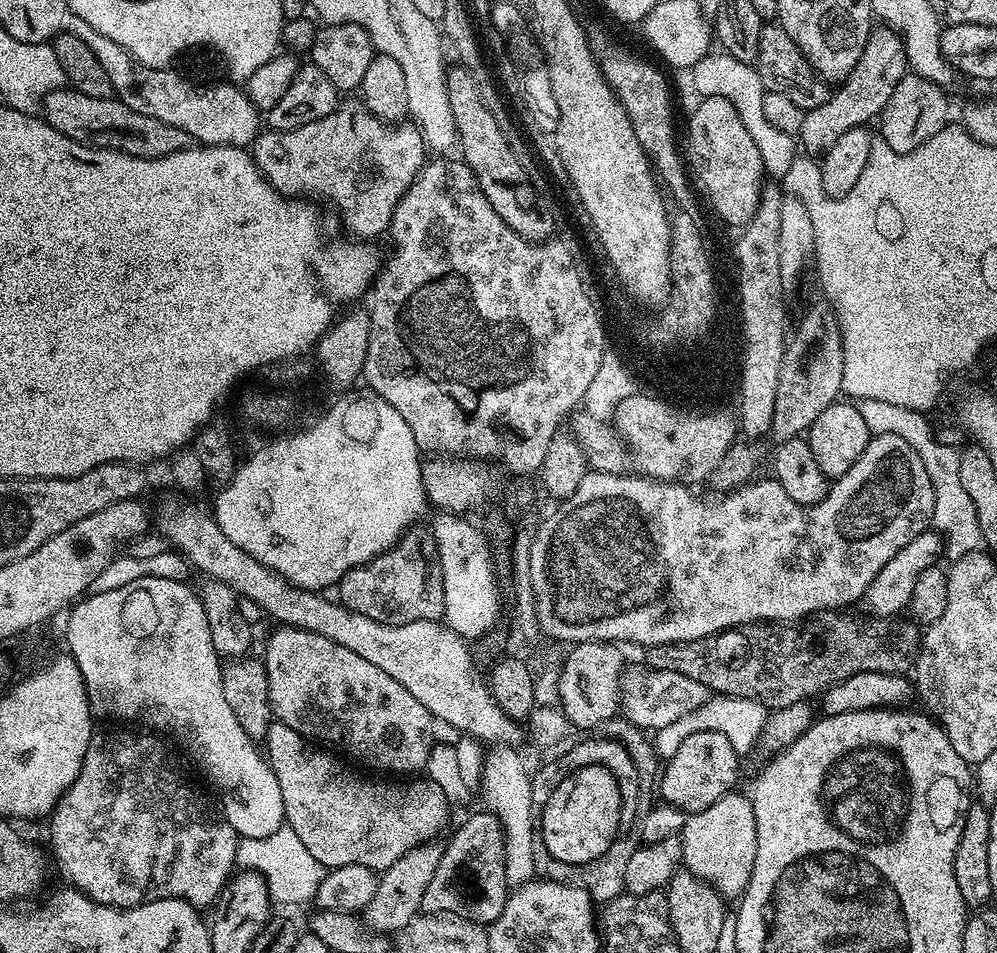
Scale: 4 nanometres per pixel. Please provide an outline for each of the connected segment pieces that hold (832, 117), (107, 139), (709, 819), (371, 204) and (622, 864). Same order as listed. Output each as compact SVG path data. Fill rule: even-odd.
M883 26L873 27L872 33L868 36L866 46L862 50L862 58L858 62L858 66L854 66L854 70L850 70L850 74L837 87L840 89L837 92L835 89L822 106L818 106L814 110L804 112L801 115L800 136L798 132L799 143L803 147L805 144L810 151L817 152L817 154L827 152L828 149L834 146L834 142L838 142L838 138L842 138L842 134L867 125L869 123L867 120L875 121L879 117L880 111L886 106L886 102L890 102L890 94L894 94L894 86L898 86L898 82L902 82L902 78L909 75L909 72L906 50L900 35L892 28Z
M71 86L59 88L44 96L42 116L50 126L54 126L54 130L78 142L90 144L93 148L113 148L115 152L125 152L138 158L162 158L166 154L193 147L194 144L192 136L186 134L186 130L178 130L178 126L166 126L166 122L158 122L158 118L138 114L138 110L130 110L130 106L115 98L90 98Z
M733 790L726 793L722 798L718 798L718 802L714 802L714 806L706 806L706 810L698 810L691 813L684 821L684 828L679 834L680 841L682 842L682 850L684 851L683 867L689 872L693 872L698 878L702 878L710 886L714 886L716 891L724 897L725 901L736 902L743 896L744 891L748 889L750 882L750 874L754 874L754 858L758 854L758 830L756 829L756 819L754 818L754 806L752 805L751 795L740 793L740 790Z
M356 102L353 108L338 106L326 114L326 118L318 118L318 122L306 122L306 126L298 126L294 130L261 131L252 141L250 151L261 174L277 192L289 198L325 196L340 211L340 220L348 231L345 233L364 242L389 231L398 202L416 181L416 175L426 163L426 145L415 124L379 120L360 102Z
M540 813L532 815L531 825L533 831L533 861L535 877L541 880L562 881L564 883L575 883L587 889L593 901L600 904L608 903L614 897L624 892L624 884L627 871L627 863L636 849L640 848L643 840L638 832L634 832L636 824L628 822L628 826L619 826L619 833L616 834L614 842L607 848L606 853L599 855L588 863L572 864L561 862L550 854L546 842L542 838L542 820Z

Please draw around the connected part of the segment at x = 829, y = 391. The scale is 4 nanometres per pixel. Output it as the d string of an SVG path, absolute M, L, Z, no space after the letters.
M820 298L817 304L808 308L808 313L796 328L796 338L787 343L778 376L778 391L774 404L774 418L771 420L769 437L775 443L795 440L801 437L814 419L834 404L843 388L842 371L845 361L842 346L842 330L838 314L827 299Z

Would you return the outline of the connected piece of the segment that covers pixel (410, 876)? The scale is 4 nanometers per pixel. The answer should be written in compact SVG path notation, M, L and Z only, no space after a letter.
M443 843L420 844L407 852L398 862L394 862L394 866L386 869L379 877L377 893L367 906L367 923L374 926L376 931L385 934L400 931L403 933L421 911L422 894L426 894L426 886L430 886L430 878L434 878L434 870L438 870L438 862L443 853Z

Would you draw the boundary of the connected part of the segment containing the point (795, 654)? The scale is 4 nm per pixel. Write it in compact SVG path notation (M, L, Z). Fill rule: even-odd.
M836 610L831 612L817 612L816 615L808 617L807 620L801 620L795 624L778 624L775 622L765 622L763 624L743 624L740 628L729 628L726 632L718 632L714 636L707 636L701 640L687 640L681 644L653 644L647 649L648 660L647 667L650 669L660 669L662 671L677 671L678 674L684 674L688 678L694 678L695 681L706 686L712 694L721 696L737 696L744 699L756 699L765 705L769 710L794 706L811 701L811 696L819 697L830 686L842 682L846 678L851 678L854 674L863 672L881 672L882 674L908 674L913 671L914 661L917 657L918 649L921 645L921 633L916 628L917 625L911 619L900 618L895 621L896 632L892 629L893 621L883 616L869 616L859 614L855 616L852 610Z

